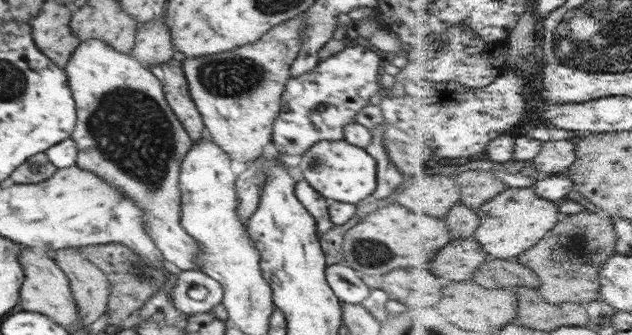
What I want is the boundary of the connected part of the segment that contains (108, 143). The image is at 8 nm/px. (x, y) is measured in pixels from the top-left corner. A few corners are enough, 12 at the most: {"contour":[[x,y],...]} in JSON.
{"contour":[[102,40],[64,66],[75,165],[144,212],[168,262],[200,270],[181,225],[193,140],[160,80]]}

